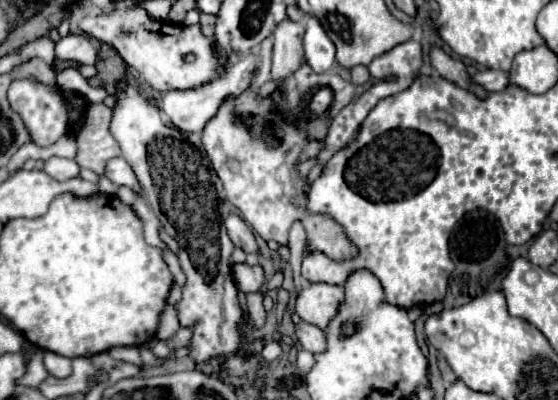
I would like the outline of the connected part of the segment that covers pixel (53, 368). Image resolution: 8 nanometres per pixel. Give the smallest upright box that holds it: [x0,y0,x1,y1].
[44,352,71,376]

